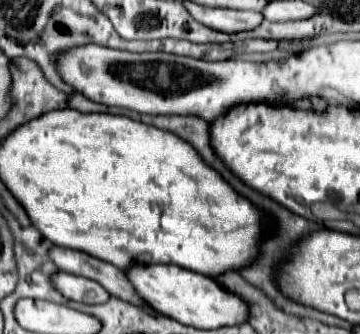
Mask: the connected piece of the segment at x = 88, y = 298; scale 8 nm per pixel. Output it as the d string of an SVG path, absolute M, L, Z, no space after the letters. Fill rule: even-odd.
M61 271L55 275L53 283L59 289L59 293L63 293L71 301L93 305L93 303L105 303L109 299L109 293L97 281L91 281L87 277Z

